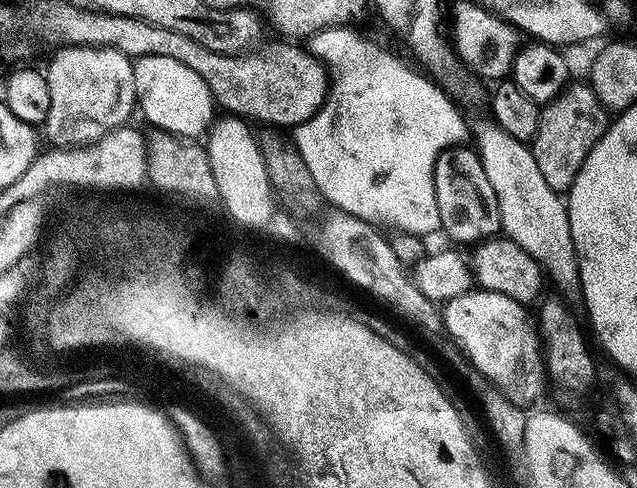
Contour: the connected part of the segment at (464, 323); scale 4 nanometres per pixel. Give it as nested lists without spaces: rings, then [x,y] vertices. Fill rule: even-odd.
[[[471,290],[463,296],[457,296],[444,304],[444,332],[450,335],[455,345],[462,350],[473,365],[475,373],[487,376],[486,380],[497,387],[512,403],[525,405],[525,400],[538,400],[542,396],[542,387],[548,384],[548,373],[544,363],[544,345],[535,321],[527,309],[512,298],[499,292]]]

